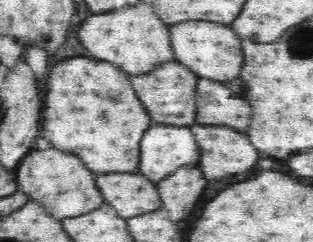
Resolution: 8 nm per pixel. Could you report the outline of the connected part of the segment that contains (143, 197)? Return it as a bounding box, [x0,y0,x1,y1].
[93,172,161,218]

